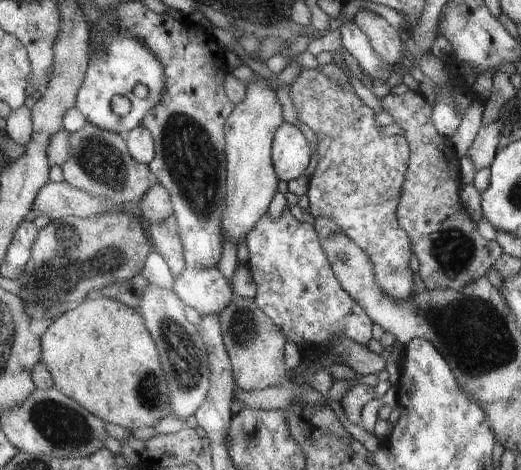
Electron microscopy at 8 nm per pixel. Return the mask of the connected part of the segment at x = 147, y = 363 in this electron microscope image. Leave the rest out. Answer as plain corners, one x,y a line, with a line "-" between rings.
95,294
86,299
77,309
71,310
50,324
47,332
43,335
43,361
48,365
50,372
54,375
56,386
62,389
69,397
76,399
81,405
91,410
97,417
104,419
107,423
124,427
125,429
140,429
142,427
152,427
164,419
172,416
171,385
167,379
167,373
163,369
162,355
159,353
158,343
151,337
147,329
146,319
136,308
124,305
123,302
106,298
103,295

